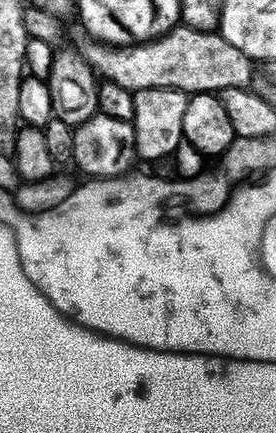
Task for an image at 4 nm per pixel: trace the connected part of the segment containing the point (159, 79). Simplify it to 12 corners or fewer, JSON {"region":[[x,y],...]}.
{"region":[[177,27],[135,47],[89,44],[133,95],[248,89],[257,62],[223,35]]}

